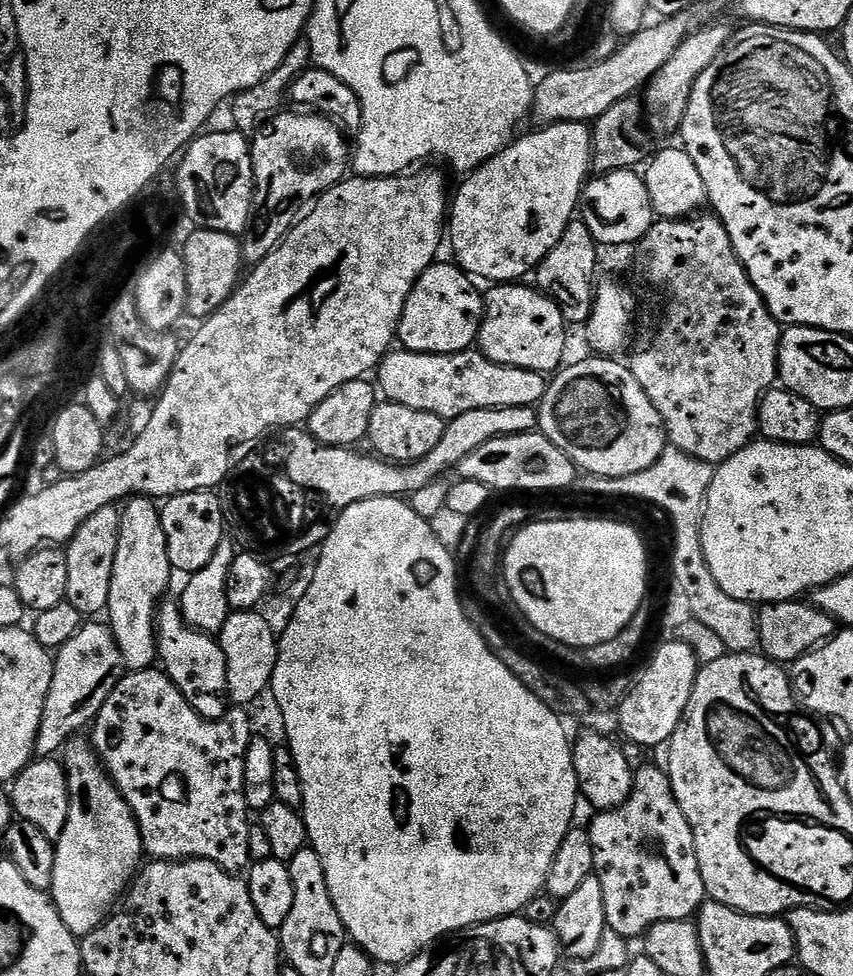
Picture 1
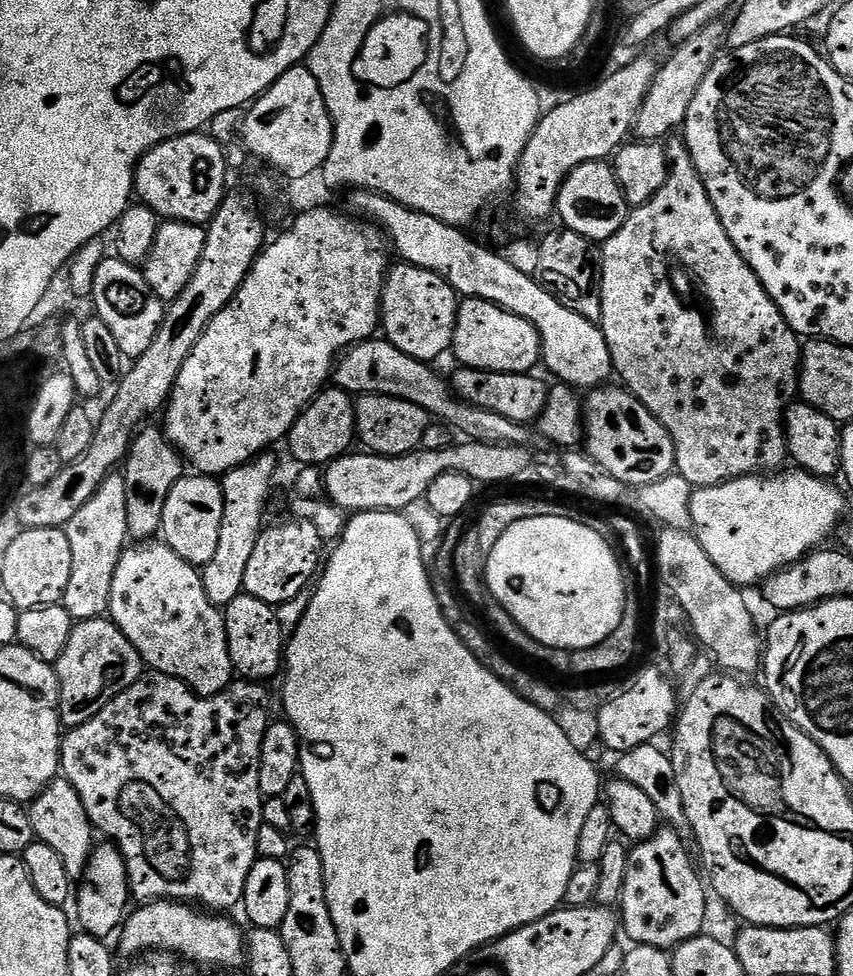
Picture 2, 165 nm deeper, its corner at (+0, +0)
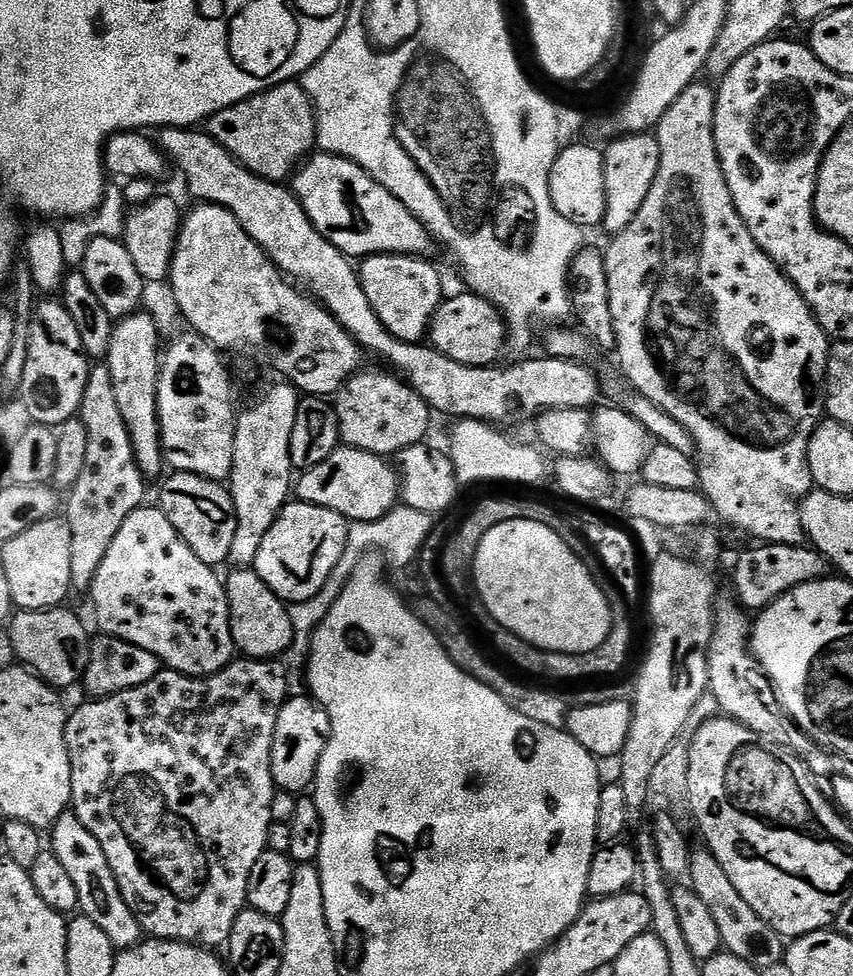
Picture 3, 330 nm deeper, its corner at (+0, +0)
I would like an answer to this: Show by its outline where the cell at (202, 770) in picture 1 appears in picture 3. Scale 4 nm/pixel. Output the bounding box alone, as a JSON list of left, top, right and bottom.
[64,658,289,950]

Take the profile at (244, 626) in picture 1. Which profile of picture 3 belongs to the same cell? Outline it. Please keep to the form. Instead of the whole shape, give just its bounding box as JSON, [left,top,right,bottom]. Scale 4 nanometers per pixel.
[226,568,296,660]

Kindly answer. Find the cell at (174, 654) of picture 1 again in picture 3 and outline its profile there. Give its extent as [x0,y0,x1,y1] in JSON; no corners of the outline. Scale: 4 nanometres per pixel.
[90,506,236,676]

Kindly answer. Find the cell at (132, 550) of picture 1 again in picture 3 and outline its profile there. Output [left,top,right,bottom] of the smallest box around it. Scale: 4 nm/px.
[106,310,165,478]

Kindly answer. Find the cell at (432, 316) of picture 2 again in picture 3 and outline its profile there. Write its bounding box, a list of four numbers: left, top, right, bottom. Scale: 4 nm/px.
[358,256,440,344]

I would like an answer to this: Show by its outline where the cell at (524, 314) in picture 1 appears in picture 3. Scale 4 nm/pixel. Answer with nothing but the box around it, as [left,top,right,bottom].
[431,290,509,368]

